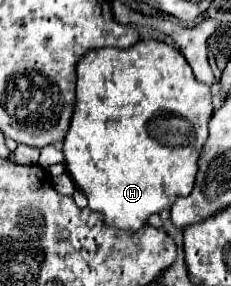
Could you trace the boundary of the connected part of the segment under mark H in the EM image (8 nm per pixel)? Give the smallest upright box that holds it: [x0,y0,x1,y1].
[63,41,211,231]

